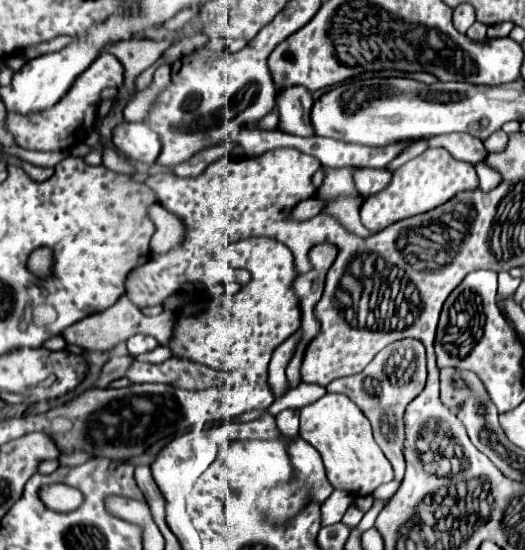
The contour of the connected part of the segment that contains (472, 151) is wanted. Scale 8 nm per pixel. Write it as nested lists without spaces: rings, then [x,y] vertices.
[[[445,134],[445,136],[433,136],[429,138],[429,146],[443,146],[459,160],[469,160],[471,164],[485,158],[483,142],[469,136],[469,134]]]

